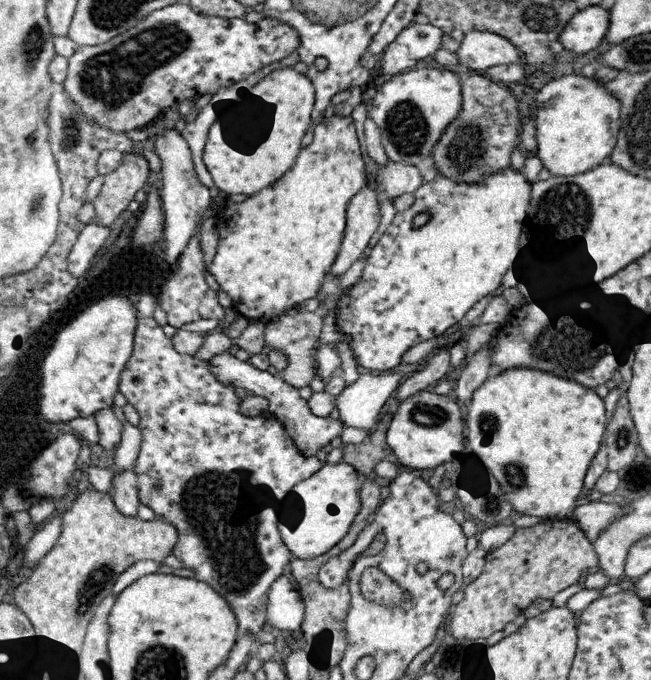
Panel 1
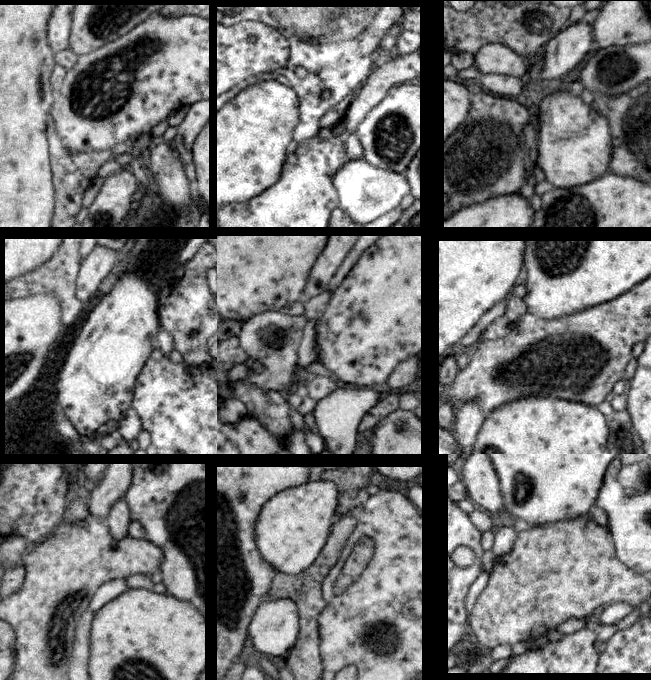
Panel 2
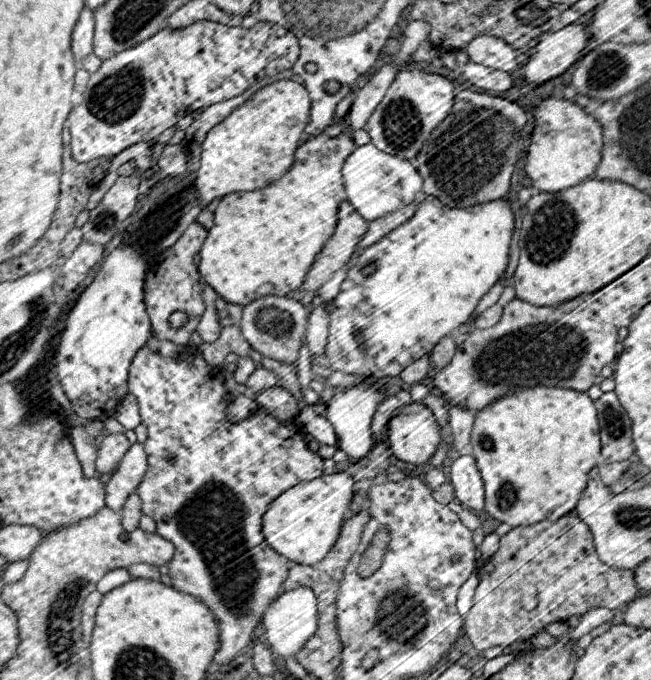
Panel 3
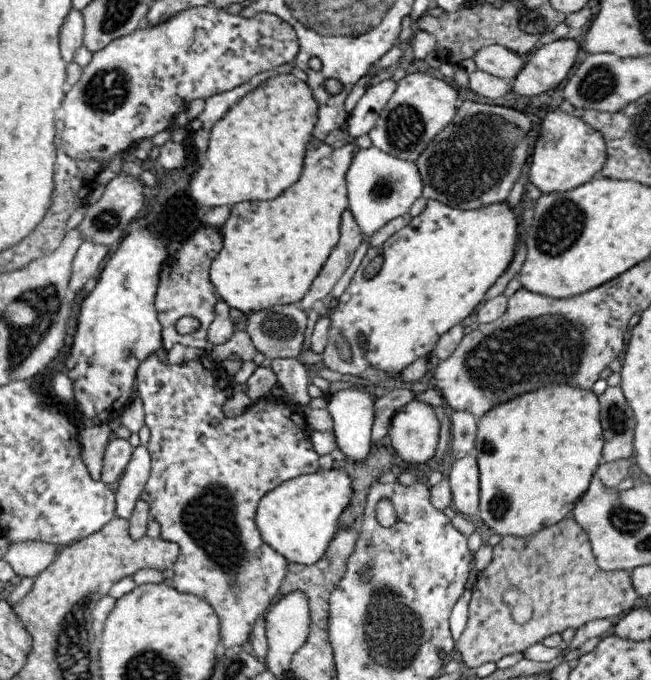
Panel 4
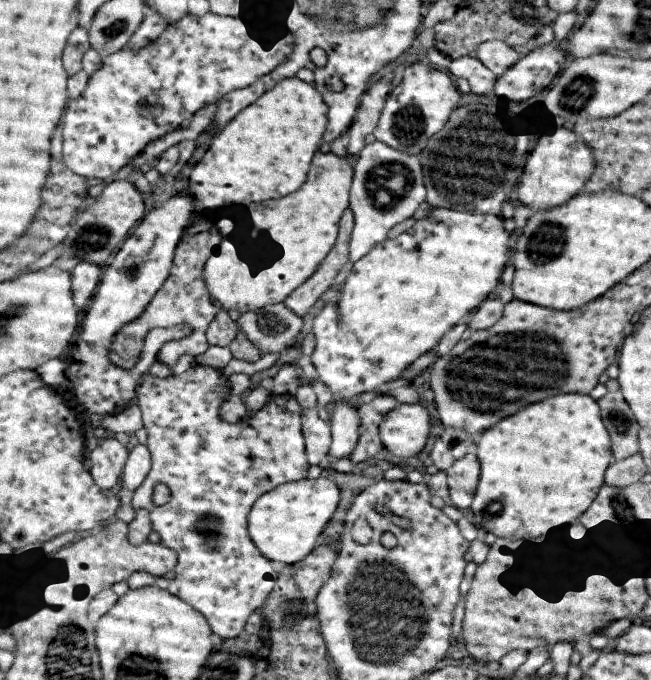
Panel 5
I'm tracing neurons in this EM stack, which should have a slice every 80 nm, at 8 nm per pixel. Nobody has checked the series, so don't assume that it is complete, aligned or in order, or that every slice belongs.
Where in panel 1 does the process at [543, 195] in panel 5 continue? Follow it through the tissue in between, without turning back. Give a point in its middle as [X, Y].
[577, 121]

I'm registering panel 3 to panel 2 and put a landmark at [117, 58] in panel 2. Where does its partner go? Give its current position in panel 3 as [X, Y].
[134, 62]

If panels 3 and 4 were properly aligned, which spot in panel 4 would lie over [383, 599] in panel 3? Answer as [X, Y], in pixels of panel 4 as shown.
[376, 613]

